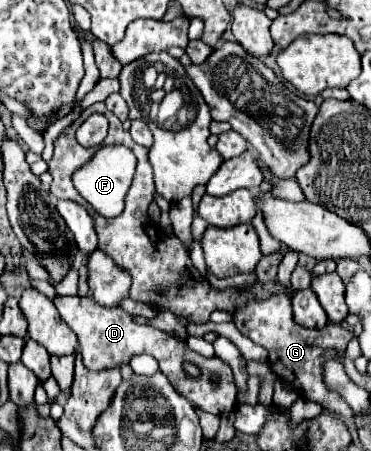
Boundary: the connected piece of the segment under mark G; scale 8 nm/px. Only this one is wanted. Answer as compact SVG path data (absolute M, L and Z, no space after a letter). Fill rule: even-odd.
M103 102L85 108L83 116L57 138L55 154L49 162L49 174L53 176L51 194L55 198L61 198L61 200L73 200L73 202L81 204L83 208L87 208L87 212L95 220L95 230L97 230L97 236L99 236L99 248L103 252L107 252L115 260L115 264L119 264L119 266L123 266L125 270L131 272L131 278L133 278L133 284L131 284L131 290L129 290L131 300L149 304L155 310L169 310L177 318L185 318L193 324L205 324L205 322L209 322L211 312L225 310L227 314L233 316L235 326L241 334L245 334L255 344L261 344L269 350L271 370L283 382L297 388L303 398L321 404L323 408L327 408L329 412L333 412L341 418L353 418L355 416L355 412L347 406L347 402L339 394L325 388L323 378L321 378L321 364L325 362L323 352L327 348L337 348L339 358L343 358L345 346L353 338L353 332L349 328L343 328L343 324L333 324L333 322L327 322L327 326L323 326L323 330L309 330L309 328L299 326L291 316L291 298L287 294L273 294L271 298L259 300L251 290L253 284L237 286L237 288L225 288L225 290L213 288L201 276L201 272L197 272L197 268L191 264L189 252L177 236L167 236L165 232L159 232L153 224L143 224L143 210L147 210L147 206L153 202L153 194L155 194L153 170L151 170L149 158L147 158L147 148L143 148L143 146L139 146L131 140L129 132L123 130L121 120L113 112L109 112ZM93 112L103 112L109 118L109 134L99 146L84 148L79 146L79 142L75 140L75 132L79 128L79 124ZM114 144L123 144L123 146L131 148L139 162L137 162L137 172L135 172L133 184L131 184L127 198L125 198L123 214L119 218L107 220L107 218L99 216L95 210L91 210L91 206L87 206L87 202L83 202L83 198L79 198L79 192L75 190L71 176L75 174L75 170L79 170L79 166L89 162L89 158L101 146Z

